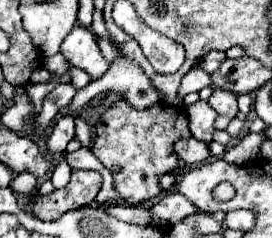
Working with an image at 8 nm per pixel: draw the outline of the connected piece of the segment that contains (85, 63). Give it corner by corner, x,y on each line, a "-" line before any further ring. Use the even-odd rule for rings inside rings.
74,26
74,30
64,38
60,52
72,66
88,72
92,80
98,80
108,70
108,62
100,54
96,36
84,26

